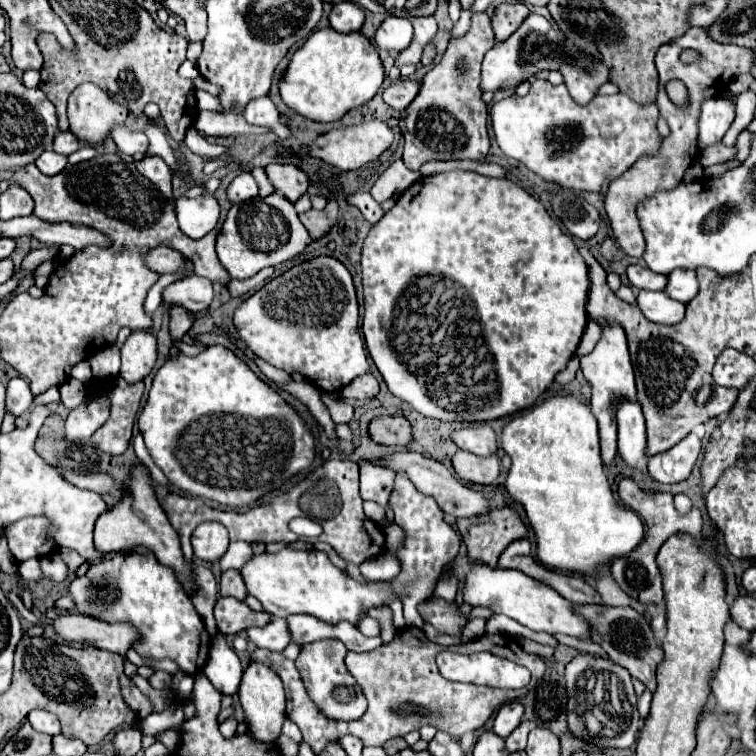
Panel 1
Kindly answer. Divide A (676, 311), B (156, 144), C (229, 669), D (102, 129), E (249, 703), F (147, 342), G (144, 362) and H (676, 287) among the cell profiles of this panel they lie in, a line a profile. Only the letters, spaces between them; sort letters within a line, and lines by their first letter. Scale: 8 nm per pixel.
A
B
C
D
E
F G
H

